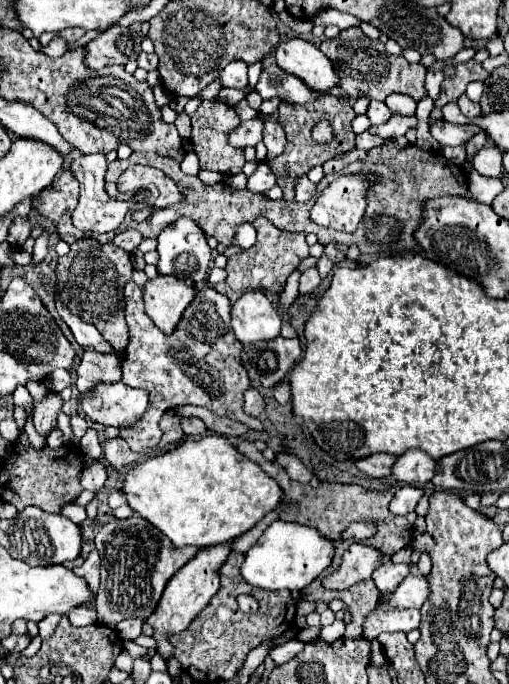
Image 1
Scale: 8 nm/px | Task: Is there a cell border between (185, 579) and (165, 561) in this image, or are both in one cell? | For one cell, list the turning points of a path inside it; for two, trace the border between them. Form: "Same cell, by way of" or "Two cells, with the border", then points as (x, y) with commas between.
Two cells, with the border (162, 596), (167, 583), (173, 578), (173, 575), (176, 575), (177, 571), (180, 571), (199, 554)

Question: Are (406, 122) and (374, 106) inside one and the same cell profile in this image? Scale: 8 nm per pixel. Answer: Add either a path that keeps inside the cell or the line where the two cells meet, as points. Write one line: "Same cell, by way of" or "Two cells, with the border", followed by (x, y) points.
Two cells, with the border (372, 124), (376, 126), (382, 125), (383, 123), (386, 123), (392, 116)

